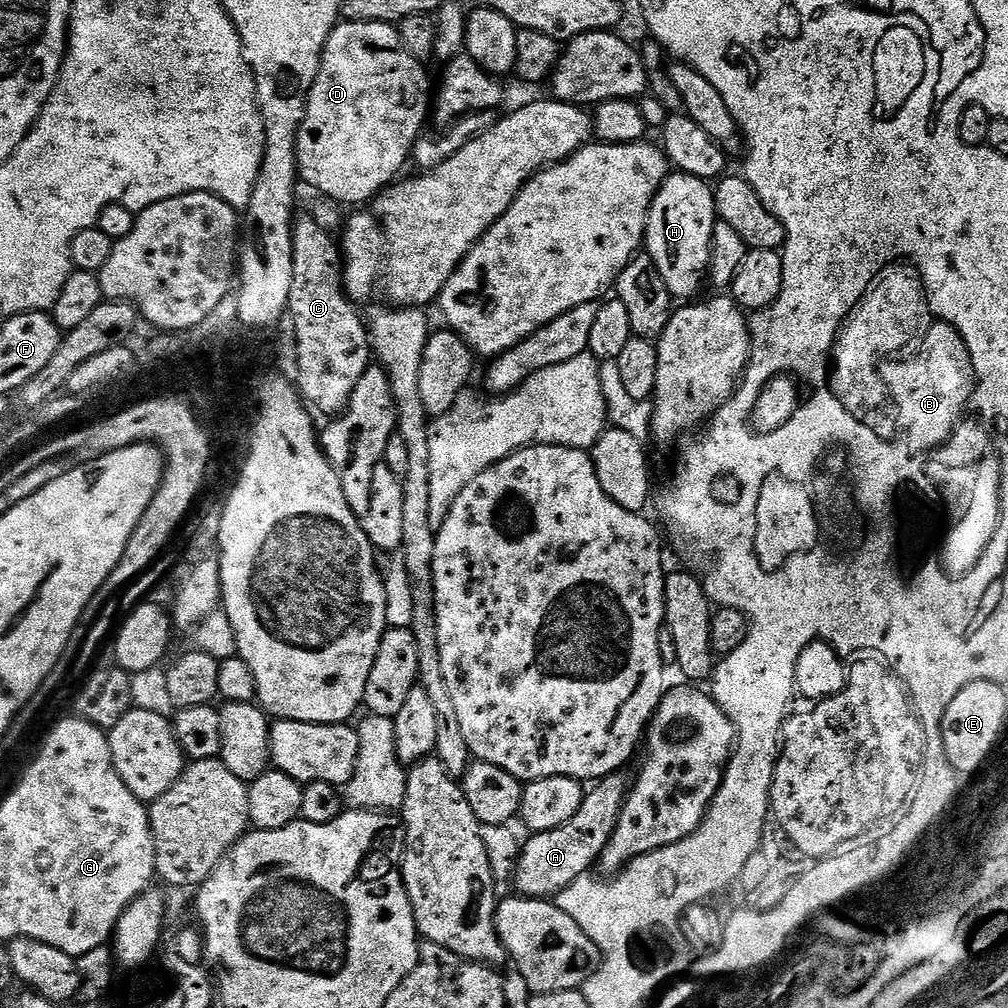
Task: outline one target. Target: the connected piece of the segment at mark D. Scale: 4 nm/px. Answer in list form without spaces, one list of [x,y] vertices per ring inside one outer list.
[[[378,20],[337,23],[321,51],[318,78],[312,80],[304,117],[296,130],[299,179],[317,188],[321,197],[337,200],[342,206],[364,206],[379,196],[401,175],[399,172],[407,160],[409,163],[416,142],[425,131],[424,119],[430,116],[430,88],[428,92],[428,72],[424,68],[427,67],[402,46],[400,33],[391,23]]]

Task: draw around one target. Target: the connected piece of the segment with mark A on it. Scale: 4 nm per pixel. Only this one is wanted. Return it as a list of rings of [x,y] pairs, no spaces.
[[[613,774],[604,777],[595,786],[587,789],[584,805],[562,826],[549,832],[533,832],[523,841],[520,859],[514,873],[515,891],[521,896],[533,898],[554,898],[570,882],[580,876],[589,875],[599,861],[606,842],[612,837],[618,814],[624,805],[630,787],[629,777]]]

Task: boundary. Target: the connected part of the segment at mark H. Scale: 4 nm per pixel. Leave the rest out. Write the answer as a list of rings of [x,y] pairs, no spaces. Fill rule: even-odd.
[[[678,171],[665,176],[664,185],[658,190],[648,211],[646,252],[651,256],[654,266],[658,266],[662,282],[666,282],[670,294],[677,301],[688,302],[701,295],[700,287],[706,284],[708,266],[712,263],[712,235],[717,219],[714,188],[709,181],[699,180]]]

